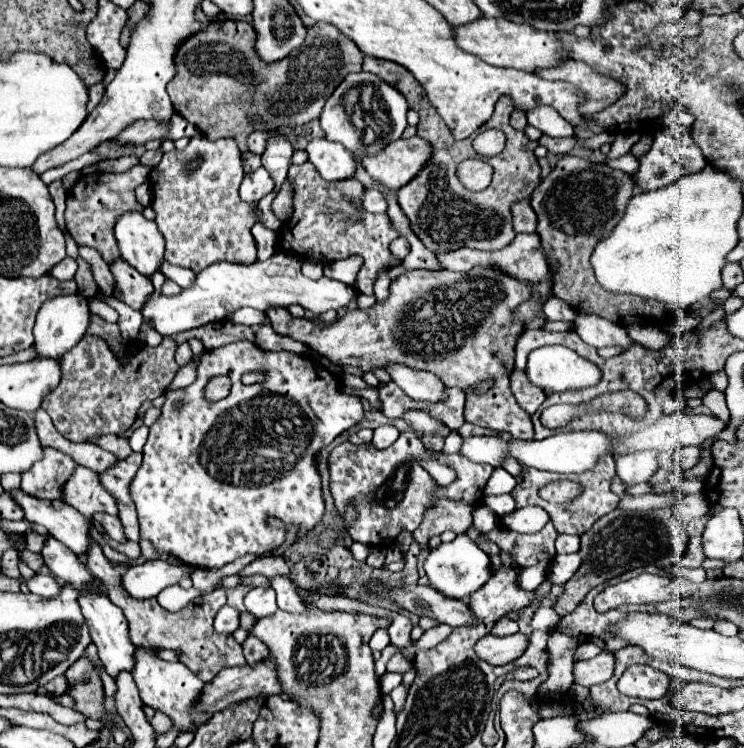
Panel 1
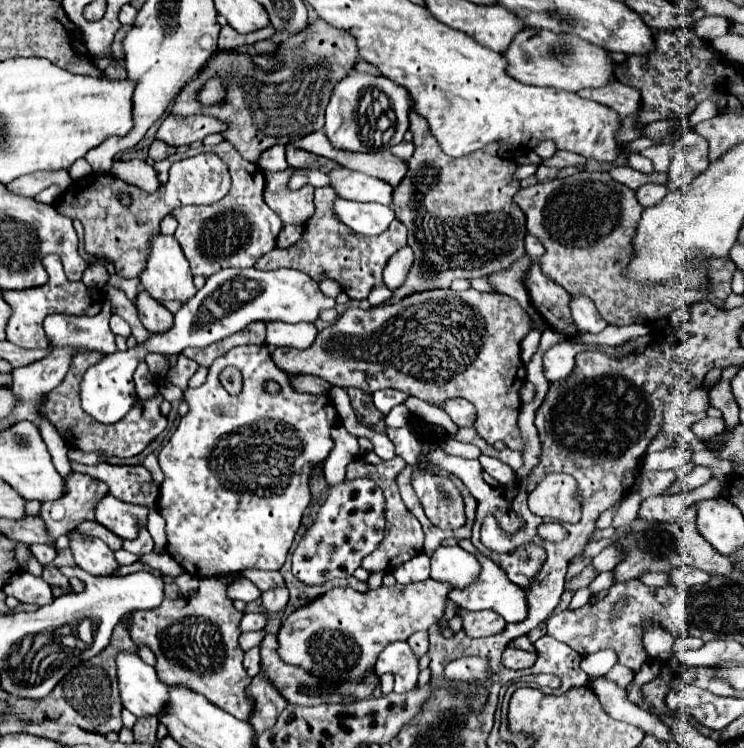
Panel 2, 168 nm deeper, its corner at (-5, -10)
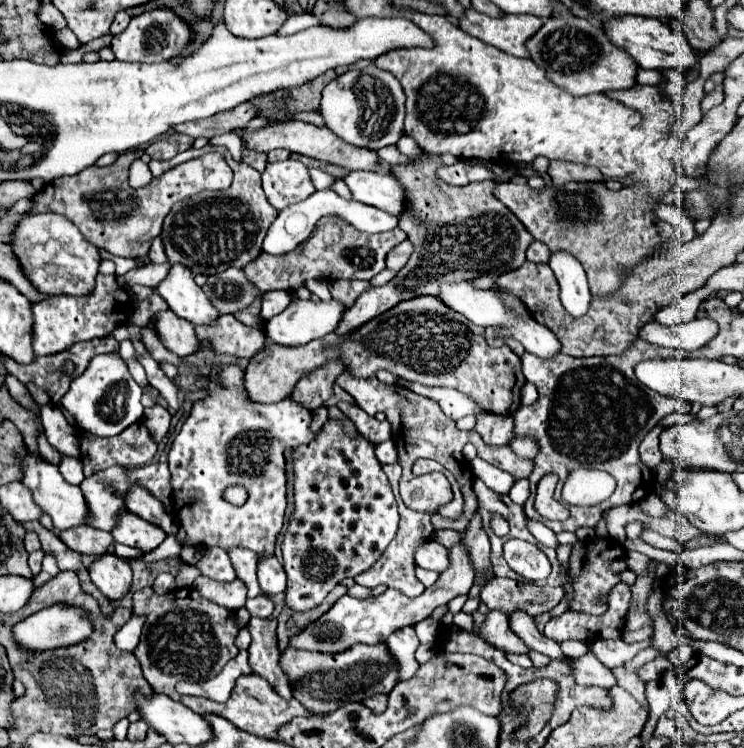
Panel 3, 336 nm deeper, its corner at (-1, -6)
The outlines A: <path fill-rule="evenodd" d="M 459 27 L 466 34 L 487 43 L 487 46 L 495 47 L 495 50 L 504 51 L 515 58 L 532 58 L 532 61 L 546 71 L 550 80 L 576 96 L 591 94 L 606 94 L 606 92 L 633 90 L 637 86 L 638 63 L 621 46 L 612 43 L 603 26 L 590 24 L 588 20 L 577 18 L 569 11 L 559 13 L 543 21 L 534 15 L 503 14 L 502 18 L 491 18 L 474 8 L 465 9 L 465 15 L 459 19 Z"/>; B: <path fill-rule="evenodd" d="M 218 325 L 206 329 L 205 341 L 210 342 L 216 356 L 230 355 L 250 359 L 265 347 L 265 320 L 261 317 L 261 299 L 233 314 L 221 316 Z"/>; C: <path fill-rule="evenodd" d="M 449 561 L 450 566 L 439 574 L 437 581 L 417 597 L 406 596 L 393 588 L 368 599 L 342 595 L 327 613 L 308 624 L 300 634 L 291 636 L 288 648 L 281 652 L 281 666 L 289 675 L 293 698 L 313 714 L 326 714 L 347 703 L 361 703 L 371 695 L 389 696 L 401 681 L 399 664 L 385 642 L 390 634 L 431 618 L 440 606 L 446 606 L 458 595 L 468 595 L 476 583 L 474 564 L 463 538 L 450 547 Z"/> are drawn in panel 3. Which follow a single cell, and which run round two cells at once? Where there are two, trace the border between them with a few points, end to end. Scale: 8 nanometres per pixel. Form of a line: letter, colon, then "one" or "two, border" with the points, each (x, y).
A: two, border (544, 21), (527, 42), (531, 57)
B: two, border (233, 314), (239, 322), (264, 332)
C: two, border (384, 642), (373, 644), (355, 642), (348, 648), (337, 652), (321, 652), (289, 646)

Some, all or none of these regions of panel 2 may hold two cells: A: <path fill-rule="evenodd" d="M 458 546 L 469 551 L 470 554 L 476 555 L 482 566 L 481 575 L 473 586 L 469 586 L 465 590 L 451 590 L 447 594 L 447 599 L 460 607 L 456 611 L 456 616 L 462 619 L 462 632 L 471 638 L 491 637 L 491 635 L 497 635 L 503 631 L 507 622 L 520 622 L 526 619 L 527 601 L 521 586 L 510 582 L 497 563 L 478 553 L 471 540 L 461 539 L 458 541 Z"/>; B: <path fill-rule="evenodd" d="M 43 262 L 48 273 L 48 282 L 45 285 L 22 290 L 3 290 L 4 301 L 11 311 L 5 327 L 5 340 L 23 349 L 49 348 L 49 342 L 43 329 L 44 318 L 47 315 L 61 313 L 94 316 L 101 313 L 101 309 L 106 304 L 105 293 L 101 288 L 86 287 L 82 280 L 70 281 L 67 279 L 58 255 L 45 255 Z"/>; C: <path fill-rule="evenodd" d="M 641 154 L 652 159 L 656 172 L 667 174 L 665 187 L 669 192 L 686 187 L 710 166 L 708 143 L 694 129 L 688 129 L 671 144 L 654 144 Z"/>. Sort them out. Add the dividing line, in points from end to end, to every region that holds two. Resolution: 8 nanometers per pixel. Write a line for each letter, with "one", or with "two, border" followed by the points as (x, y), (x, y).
A: two, border (460, 608), (488, 608), (497, 612), (506, 622)
B: one
C: two, border (671, 144), (670, 162), (666, 168), (667, 173)

